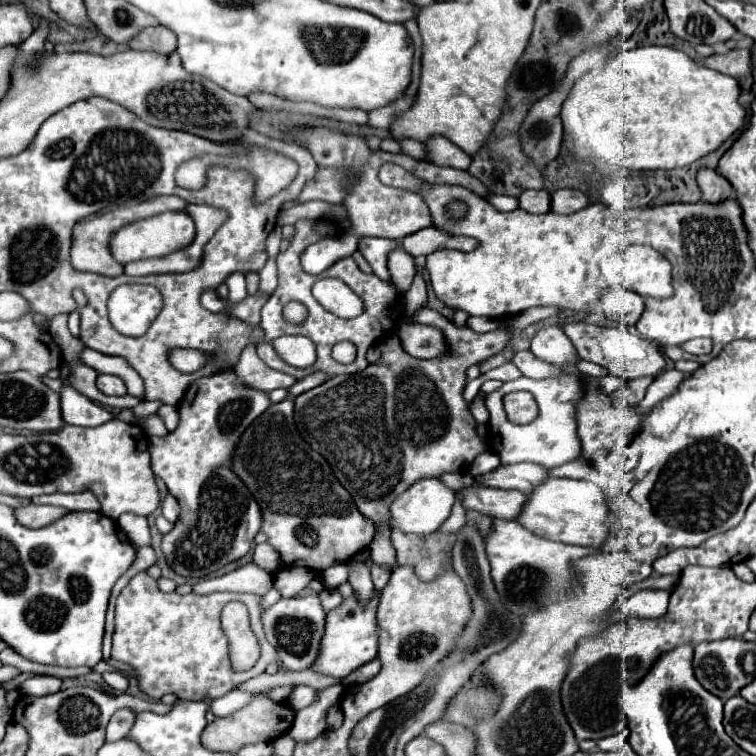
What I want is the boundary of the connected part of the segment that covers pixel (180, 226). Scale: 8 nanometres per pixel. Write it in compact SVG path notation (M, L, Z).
M165 211L141 221L133 221L129 225L123 225L119 231L111 235L109 249L111 255L117 263L125 265L129 261L139 261L139 259L151 259L151 257L165 257L173 251L185 249L195 235L193 219L189 219L187 211Z

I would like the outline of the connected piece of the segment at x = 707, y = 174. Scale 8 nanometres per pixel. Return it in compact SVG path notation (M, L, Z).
M701 167L697 171L697 183L701 187L701 193L703 193L703 201L711 201L711 203L717 203L721 199L729 199L733 195L733 187L727 179L723 179L715 169L707 169L707 167Z

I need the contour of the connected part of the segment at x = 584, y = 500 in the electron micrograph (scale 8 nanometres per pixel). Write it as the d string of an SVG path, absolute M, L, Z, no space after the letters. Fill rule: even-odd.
M557 477L545 479L529 495L525 511L521 511L521 515L515 521L521 523L523 527L529 527L529 531L533 531L535 535L569 545L599 547L609 533L607 507L601 489L595 483L579 479L557 479Z

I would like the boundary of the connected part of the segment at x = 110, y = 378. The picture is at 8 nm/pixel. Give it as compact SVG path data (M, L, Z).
M99 375L97 377L97 389L105 395L125 395L127 393L123 381L115 375Z

